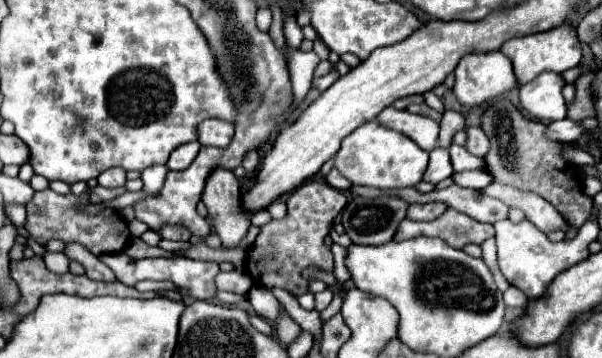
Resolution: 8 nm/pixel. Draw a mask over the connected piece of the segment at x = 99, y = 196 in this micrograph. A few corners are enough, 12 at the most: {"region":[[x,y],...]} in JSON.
{"region":[[96,186],[88,192],[92,204],[116,198],[126,188]]}

